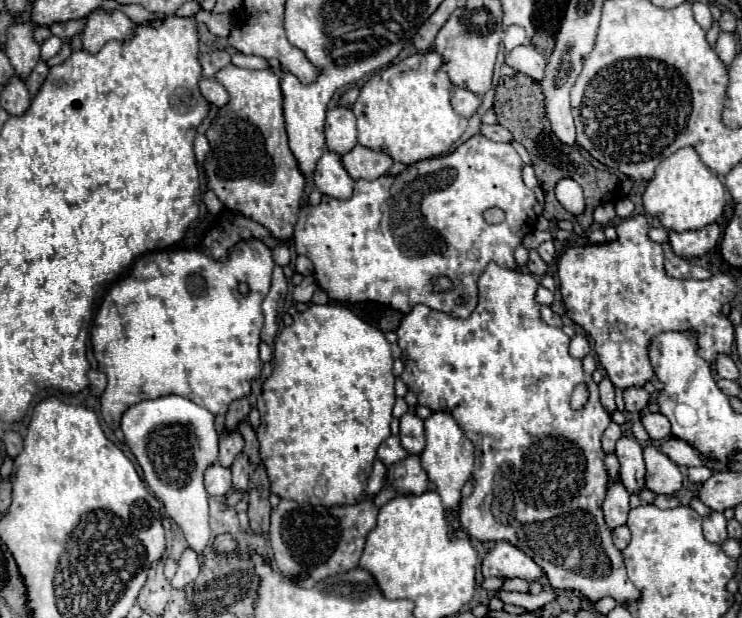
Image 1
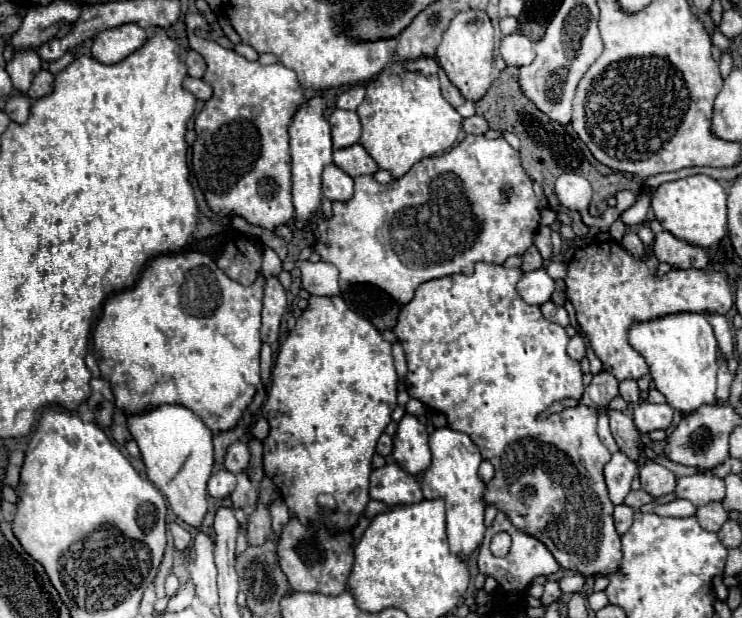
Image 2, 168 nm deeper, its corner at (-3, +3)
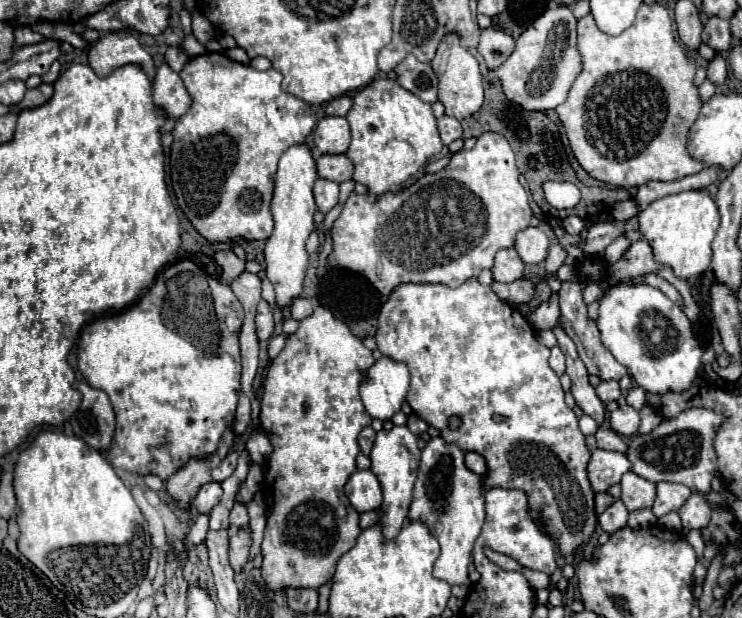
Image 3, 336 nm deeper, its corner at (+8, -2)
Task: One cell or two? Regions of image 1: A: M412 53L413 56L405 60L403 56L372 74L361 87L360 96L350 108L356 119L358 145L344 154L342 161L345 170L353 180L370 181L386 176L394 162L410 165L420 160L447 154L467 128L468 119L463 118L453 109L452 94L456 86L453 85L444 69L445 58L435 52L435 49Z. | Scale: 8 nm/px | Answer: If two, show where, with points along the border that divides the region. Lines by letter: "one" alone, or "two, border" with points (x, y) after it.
A: two, border (358, 145), (364, 145), (376, 150), (382, 148), (394, 161)

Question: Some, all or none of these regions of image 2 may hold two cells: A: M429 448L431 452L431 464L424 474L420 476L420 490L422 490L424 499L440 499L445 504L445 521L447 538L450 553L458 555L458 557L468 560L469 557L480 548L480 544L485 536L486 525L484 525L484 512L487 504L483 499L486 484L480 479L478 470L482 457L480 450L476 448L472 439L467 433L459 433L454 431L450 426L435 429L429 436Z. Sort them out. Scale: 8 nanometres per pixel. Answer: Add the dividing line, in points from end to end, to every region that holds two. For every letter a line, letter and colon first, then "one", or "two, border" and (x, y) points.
A: one

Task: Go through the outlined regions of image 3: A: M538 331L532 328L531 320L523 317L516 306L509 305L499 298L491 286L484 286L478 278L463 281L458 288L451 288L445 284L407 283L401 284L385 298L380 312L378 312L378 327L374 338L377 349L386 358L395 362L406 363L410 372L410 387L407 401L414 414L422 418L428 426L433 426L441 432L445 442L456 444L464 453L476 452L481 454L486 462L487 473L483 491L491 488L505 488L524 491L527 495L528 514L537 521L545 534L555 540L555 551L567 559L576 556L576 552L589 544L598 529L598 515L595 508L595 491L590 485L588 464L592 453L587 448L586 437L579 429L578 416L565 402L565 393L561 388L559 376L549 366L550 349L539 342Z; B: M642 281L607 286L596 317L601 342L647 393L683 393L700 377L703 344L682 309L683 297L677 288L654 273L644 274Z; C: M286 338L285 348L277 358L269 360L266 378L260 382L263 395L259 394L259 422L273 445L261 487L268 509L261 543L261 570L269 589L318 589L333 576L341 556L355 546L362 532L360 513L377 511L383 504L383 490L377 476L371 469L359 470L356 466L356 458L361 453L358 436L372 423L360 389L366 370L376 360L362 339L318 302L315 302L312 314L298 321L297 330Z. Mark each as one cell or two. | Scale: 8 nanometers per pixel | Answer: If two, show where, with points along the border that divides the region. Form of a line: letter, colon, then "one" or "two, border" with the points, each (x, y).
A: one
B: two, border (643, 282), (656, 287), (681, 307)
C: two, border (357, 468), (346, 481), (344, 493), (345, 497), (359, 513)

